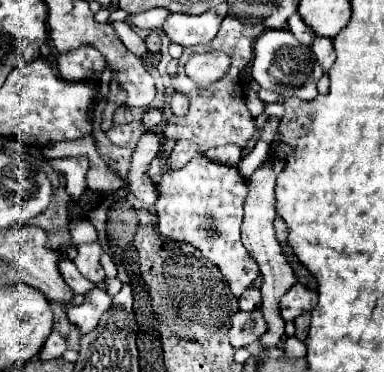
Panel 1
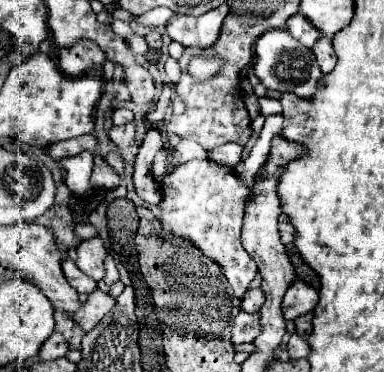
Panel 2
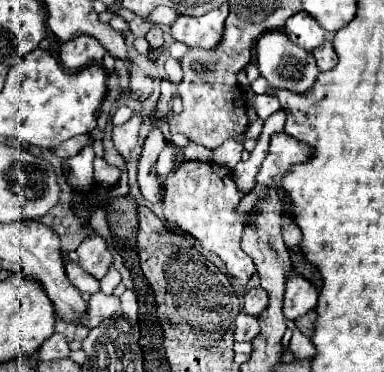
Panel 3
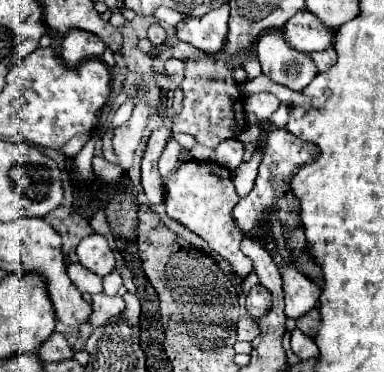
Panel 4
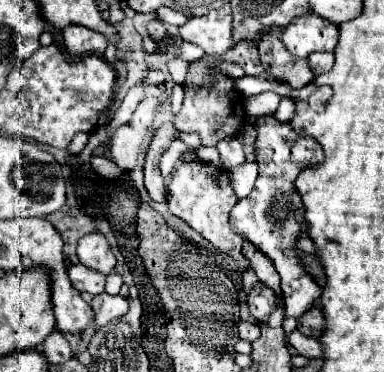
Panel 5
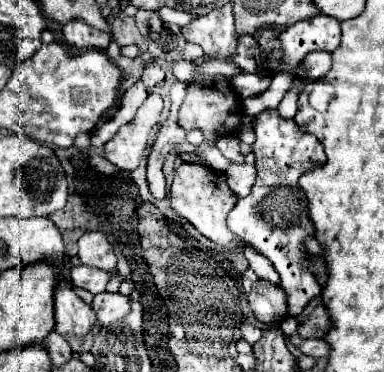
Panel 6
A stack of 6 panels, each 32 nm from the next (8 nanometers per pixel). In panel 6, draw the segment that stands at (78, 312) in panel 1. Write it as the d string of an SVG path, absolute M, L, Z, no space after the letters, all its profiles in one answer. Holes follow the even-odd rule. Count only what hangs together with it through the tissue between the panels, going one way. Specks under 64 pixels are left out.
M100 292L94 296L94 312L98 322L104 326L112 324L112 322L120 322L128 316L130 312L130 298L116 292Z

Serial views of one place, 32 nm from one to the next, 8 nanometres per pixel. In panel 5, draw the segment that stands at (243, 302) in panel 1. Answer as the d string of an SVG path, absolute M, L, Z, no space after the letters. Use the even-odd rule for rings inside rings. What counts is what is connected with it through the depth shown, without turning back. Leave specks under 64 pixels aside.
M256 282L252 286L252 290L248 292L248 308L250 314L258 320L258 322L266 322L270 318L270 314L282 304L282 294L274 292L272 288L268 288L264 282Z

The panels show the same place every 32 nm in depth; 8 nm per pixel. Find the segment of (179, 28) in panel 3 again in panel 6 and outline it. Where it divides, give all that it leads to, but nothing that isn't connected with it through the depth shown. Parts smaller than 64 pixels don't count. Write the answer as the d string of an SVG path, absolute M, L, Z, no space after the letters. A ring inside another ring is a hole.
M226 4L220 10L212 10L206 16L194 18L188 26L182 28L182 34L188 42L202 46L210 58L234 62L238 36L236 36L232 4Z

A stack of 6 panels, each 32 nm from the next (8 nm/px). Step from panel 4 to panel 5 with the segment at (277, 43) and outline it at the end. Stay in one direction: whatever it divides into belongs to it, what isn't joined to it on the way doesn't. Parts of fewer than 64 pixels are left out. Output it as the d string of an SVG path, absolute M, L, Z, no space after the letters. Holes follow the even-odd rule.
M278 34L268 36L268 40L258 42L260 60L264 70L272 78L284 78L292 88L302 88L312 82L312 72L306 58L294 58L278 38Z

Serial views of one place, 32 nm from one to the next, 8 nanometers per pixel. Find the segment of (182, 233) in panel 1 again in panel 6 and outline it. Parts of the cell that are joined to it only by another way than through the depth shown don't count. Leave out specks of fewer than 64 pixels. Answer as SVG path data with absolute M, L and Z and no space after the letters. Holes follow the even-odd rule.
M184 162L174 170L174 180L172 180L170 192L172 192L172 198L170 198L172 208L180 216L188 218L190 224L194 224L206 238L210 238L218 246L230 246L234 250L240 246L240 240L236 240L236 236L232 236L232 232L226 226L226 216L234 208L238 198L228 188L226 176L222 172L216 172L204 164Z

